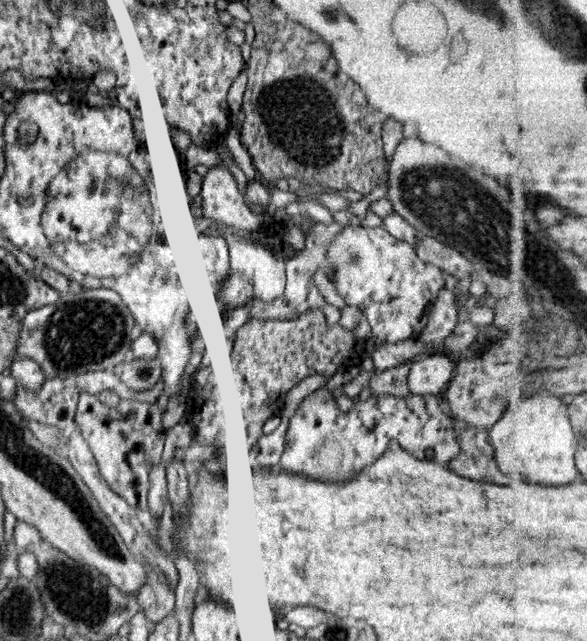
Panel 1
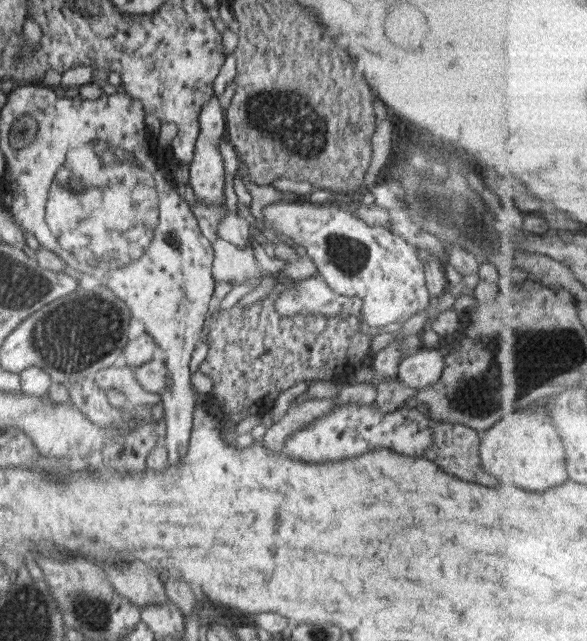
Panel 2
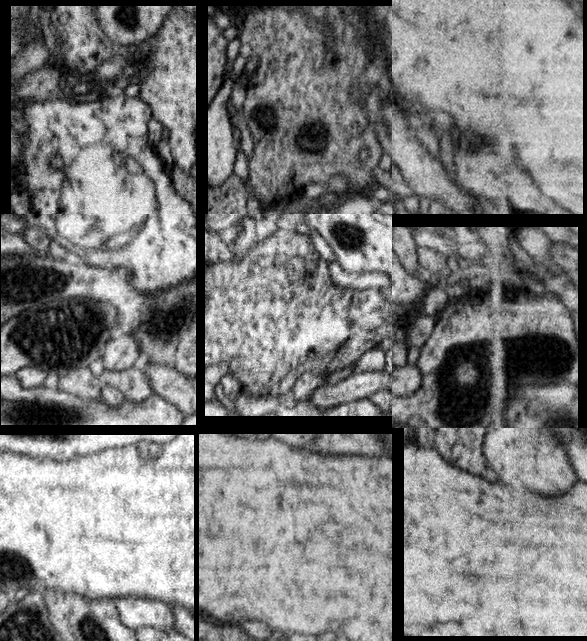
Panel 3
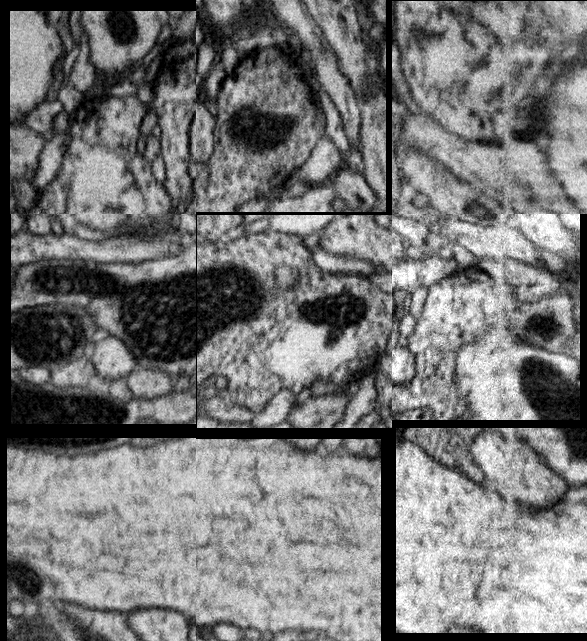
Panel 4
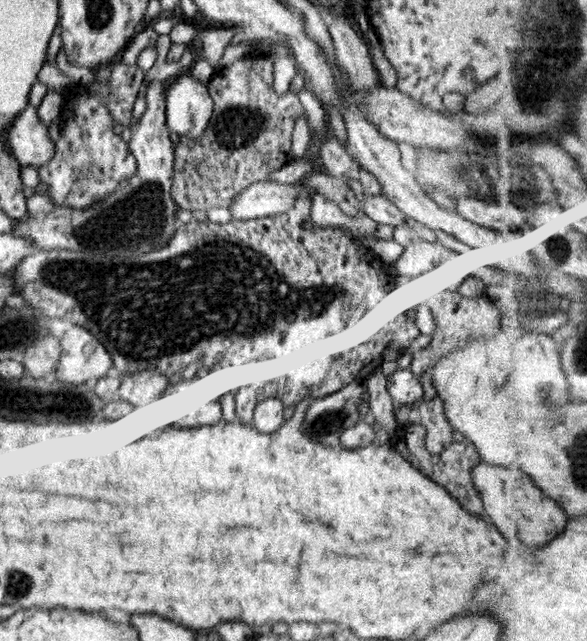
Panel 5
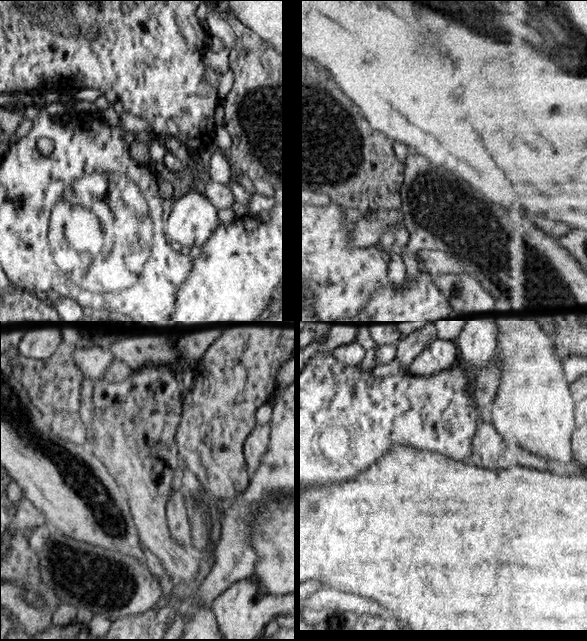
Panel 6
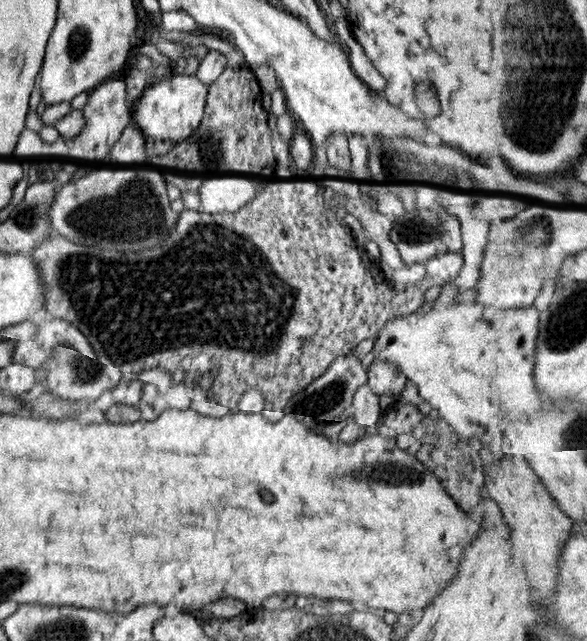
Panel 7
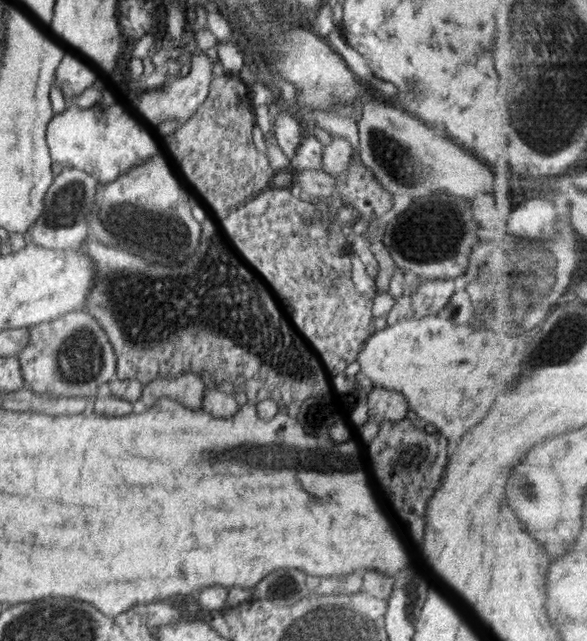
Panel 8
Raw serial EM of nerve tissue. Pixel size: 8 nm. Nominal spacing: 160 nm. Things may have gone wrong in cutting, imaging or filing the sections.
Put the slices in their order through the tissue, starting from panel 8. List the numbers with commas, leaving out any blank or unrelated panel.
8, 7, 5, 4, 3, 2, 1, 6

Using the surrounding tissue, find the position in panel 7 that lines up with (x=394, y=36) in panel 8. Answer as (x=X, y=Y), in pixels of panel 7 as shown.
(x=391, y=33)

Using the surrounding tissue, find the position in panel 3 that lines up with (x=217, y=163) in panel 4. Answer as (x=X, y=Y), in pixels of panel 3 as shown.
(x=235, y=170)

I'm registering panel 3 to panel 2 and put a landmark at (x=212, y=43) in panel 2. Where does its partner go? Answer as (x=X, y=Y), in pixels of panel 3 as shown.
(x=224, y=48)

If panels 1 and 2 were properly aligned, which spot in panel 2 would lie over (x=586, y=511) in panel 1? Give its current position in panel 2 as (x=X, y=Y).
(x=578, y=513)

